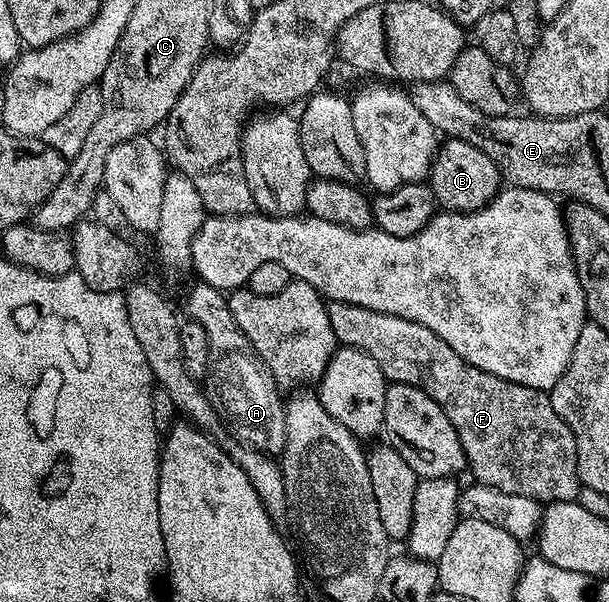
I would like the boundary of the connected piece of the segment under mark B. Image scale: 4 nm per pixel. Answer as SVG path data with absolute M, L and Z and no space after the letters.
M449 138L438 147L433 165L429 168L427 183L442 209L478 212L480 208L486 208L497 197L497 193L502 191L503 177L495 162L491 162L483 150L471 146L471 142Z

